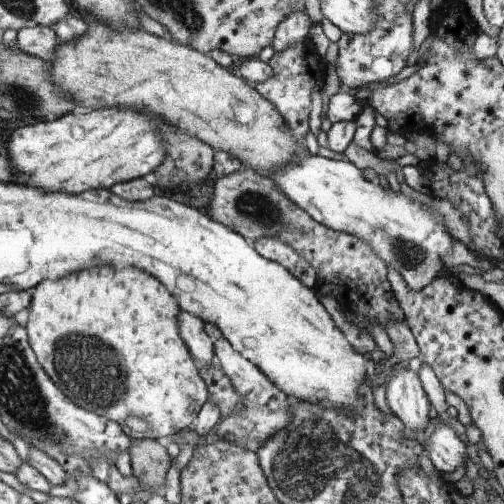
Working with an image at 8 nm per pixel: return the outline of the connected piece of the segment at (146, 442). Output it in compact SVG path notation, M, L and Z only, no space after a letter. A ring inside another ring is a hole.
M136 439L129 450L132 472L140 482L140 488L151 494L165 496L167 474L173 461L170 460L165 442L152 439Z

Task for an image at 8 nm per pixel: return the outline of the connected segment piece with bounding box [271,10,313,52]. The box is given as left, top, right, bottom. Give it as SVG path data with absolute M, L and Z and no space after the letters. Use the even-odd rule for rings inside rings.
M305 10L288 14L288 17L283 19L283 23L275 31L275 42L272 42L272 49L275 52L284 52L288 46L296 42L305 42L312 25Z

